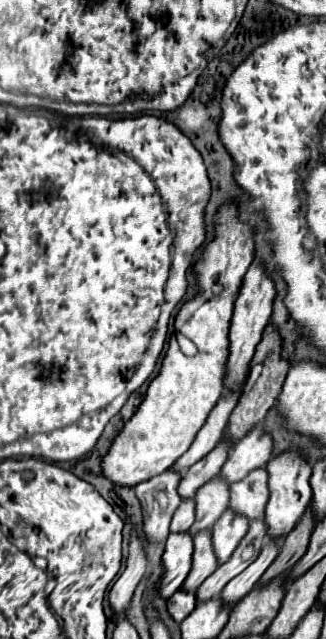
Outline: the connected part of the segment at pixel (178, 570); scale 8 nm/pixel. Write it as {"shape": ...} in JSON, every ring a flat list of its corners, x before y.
{"shape":[[171,533,165,543,163,553,163,579,161,579,161,595,165,599,175,593,185,577,191,571,191,557,193,557,193,537,189,533]]}

